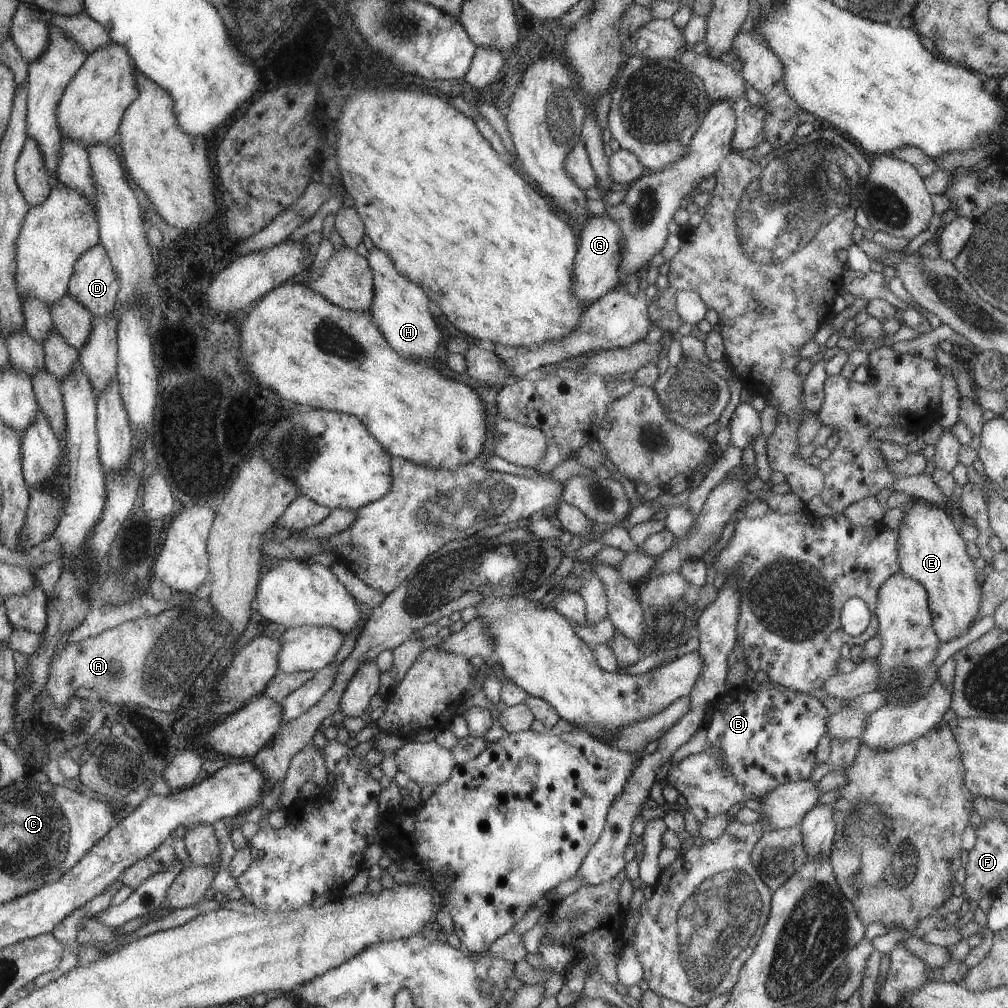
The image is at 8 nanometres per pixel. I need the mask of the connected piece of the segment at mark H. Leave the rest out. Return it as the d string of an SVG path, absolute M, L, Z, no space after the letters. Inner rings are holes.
M373 249L367 254L366 260L374 272L374 299L371 300L368 312L387 344L403 358L419 356L419 360L425 360L433 356L439 342L439 330L429 314L429 300L425 290L402 276L385 252Z

